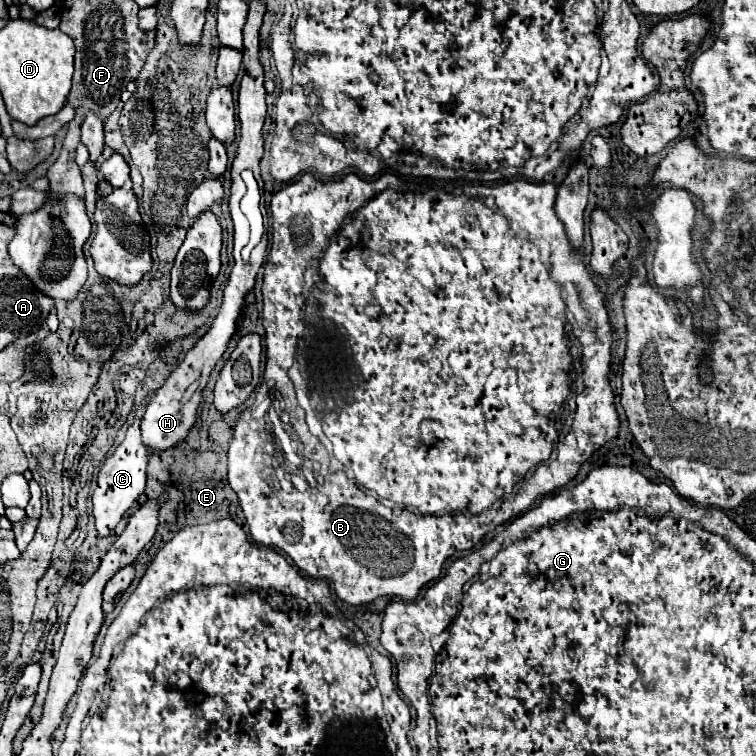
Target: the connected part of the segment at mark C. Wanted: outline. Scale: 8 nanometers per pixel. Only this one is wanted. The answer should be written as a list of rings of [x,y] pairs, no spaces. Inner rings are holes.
[[[150,396],[144,400],[142,406],[138,406],[136,410],[136,420],[134,424],[128,428],[126,432],[126,440],[116,448],[116,452],[106,460],[106,464],[102,466],[100,474],[98,474],[98,486],[94,490],[92,496],[92,504],[94,504],[94,518],[96,518],[96,532],[100,536],[108,536],[114,526],[120,522],[120,518],[124,516],[124,512],[132,506],[132,502],[144,494],[144,486],[146,486],[146,466],[148,466],[148,452],[144,448],[144,444],[140,442],[140,418],[144,414],[146,402],[150,400]]]

